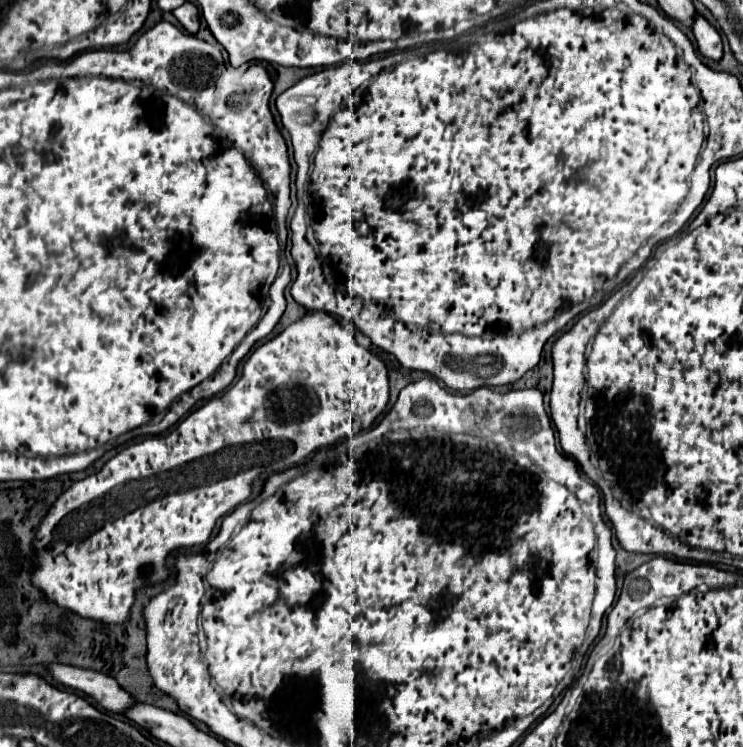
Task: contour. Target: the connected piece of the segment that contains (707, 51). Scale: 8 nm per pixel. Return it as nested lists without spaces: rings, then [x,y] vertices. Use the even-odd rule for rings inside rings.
[[[697,14],[697,18],[693,18],[693,34],[697,40],[697,48],[705,58],[713,58],[719,60],[723,56],[723,46],[721,46],[721,36],[715,30],[715,26],[711,26],[705,16]]]

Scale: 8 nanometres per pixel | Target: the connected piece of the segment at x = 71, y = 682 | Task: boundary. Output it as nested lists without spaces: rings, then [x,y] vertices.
[[[49,664],[45,668],[59,684],[89,694],[109,712],[121,714],[129,704],[133,704],[131,694],[127,694],[111,676],[77,666],[65,666],[65,664]]]

